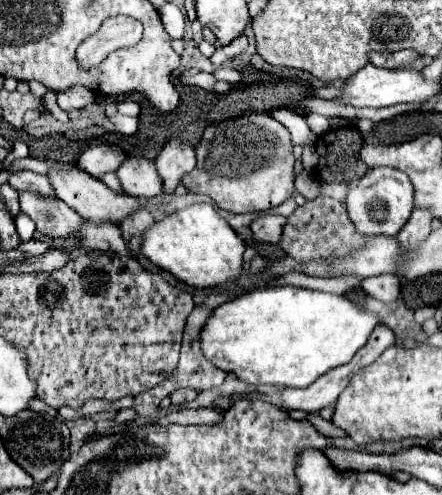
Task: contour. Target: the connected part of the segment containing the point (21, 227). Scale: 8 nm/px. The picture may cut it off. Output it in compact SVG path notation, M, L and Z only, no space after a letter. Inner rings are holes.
M20 213L20 215L16 217L16 229L18 229L18 235L20 235L20 241L22 241L22 243L24 243L24 241L30 241L32 235L34 235L34 231L36 231L34 223L28 221L28 217L26 217L24 213Z

